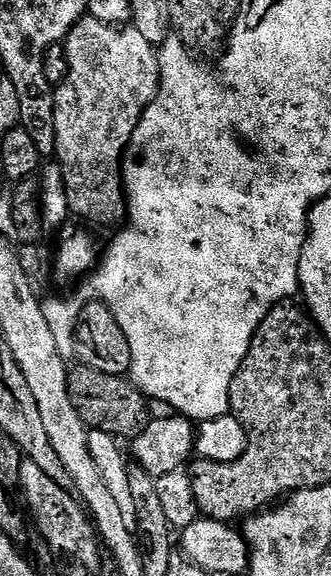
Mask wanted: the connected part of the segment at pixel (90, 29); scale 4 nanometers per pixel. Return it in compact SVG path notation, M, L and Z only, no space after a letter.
M90 17L79 20L79 24L70 31L65 40L67 56L69 57L69 77L60 87L55 88L55 120L57 121L57 145L55 146L54 158L61 165L63 176L65 177L65 189L67 190L67 200L71 206L71 215L80 215L83 219L88 219L91 223L96 223L99 227L111 227L124 222L127 213L127 193L123 185L123 161L127 153L127 148L131 146L131 138L145 113L145 109L155 100L155 95L159 91L159 53L156 44L145 41L142 33L137 33L134 25L120 25L114 27L105 21L97 21Z

